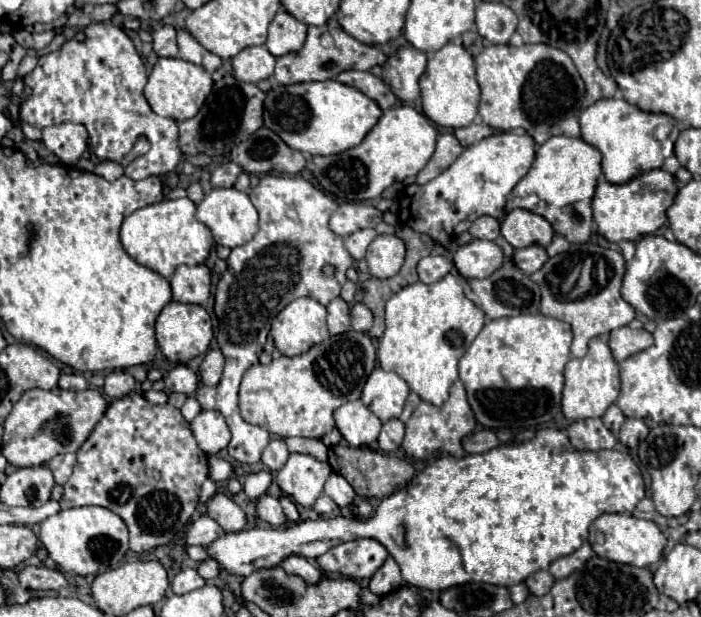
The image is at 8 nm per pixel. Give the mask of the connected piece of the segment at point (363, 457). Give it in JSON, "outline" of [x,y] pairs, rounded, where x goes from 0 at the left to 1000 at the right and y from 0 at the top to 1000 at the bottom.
{"outline":[[[472,723],[469,726],[469,752],[475,759],[475,765],[486,768],[509,797],[512,807],[552,807],[555,801],[561,801],[569,788],[581,784],[589,771],[592,762],[583,749],[566,742],[566,739],[552,739],[544,733],[532,733],[526,726],[501,726],[501,723]]]}

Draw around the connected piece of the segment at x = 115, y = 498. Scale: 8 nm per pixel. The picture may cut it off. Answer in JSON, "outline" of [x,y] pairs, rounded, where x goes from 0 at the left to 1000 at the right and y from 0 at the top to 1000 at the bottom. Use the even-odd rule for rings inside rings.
{"outline":[[[184,635],[181,642],[155,655],[150,674],[141,681],[121,720],[110,729],[110,752],[93,784],[93,797],[84,817],[90,827],[136,817],[170,833],[184,856],[187,891],[201,898],[224,885],[241,885],[252,865],[267,856],[284,814],[287,784],[295,771],[295,736],[281,723],[270,684],[261,677],[261,671],[244,655],[221,658],[210,652],[204,639]]]}

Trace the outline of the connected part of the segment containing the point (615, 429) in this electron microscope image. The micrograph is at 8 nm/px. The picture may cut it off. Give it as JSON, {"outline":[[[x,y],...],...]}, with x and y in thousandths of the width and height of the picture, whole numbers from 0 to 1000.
{"outline":[[[872,655],[869,665],[866,665],[863,674],[860,674],[860,687],[880,707],[880,703],[883,703],[883,694],[886,694],[889,684],[892,684],[892,671],[883,665],[880,655]]]}

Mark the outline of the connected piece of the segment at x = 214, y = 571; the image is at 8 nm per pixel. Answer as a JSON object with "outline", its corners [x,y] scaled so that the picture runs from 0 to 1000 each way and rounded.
{"outline":[[[292,908],[292,911],[287,911],[287,914],[284,914],[281,927],[284,927],[292,940],[304,940],[304,937],[310,937],[310,934],[312,934],[315,921],[312,921],[310,908]]]}

